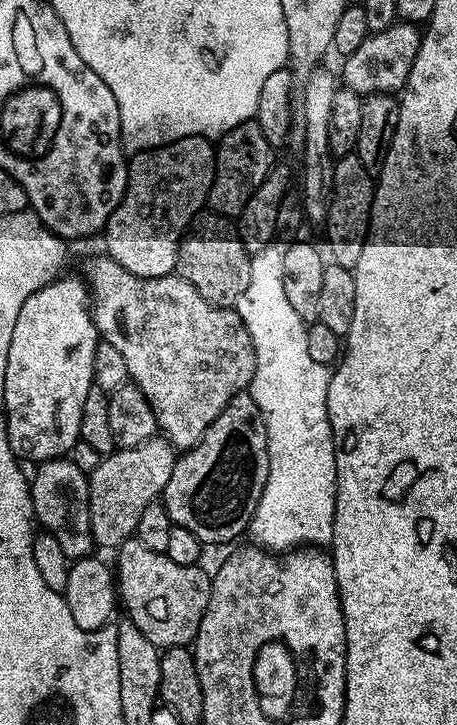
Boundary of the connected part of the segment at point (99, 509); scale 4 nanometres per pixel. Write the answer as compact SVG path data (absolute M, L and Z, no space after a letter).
M157 434L138 446L117 448L101 459L100 465L88 476L88 505L93 541L104 548L119 549L135 533L138 518L147 504L163 493L178 459L177 449Z

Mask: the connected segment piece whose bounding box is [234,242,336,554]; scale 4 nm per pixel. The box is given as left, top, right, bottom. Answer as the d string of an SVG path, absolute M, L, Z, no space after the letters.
M273 242L258 251L251 253L250 262L250 283L246 290L236 299L235 310L242 318L246 330L250 334L250 342L254 346L256 355L256 365L254 366L254 378L248 385L246 391L248 395L254 398L258 410L264 419L266 426L266 438L268 439L268 477L266 486L262 490L262 498L258 498L258 506L254 510L252 520L248 523L246 529L247 535L252 535L251 543L267 551L283 554L293 548L303 548L305 546L328 546L331 545L332 535L334 534L334 510L336 509L336 451L334 450L334 434L330 426L330 418L326 410L326 394L330 390L330 378L332 377L332 368L322 362L314 362L310 358L310 353L306 342L302 339L302 321L298 314L294 314L294 306L290 306L290 301L286 299L286 290L282 290L282 258L284 257L284 248L279 243Z

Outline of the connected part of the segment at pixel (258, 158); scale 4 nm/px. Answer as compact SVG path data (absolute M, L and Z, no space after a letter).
M255 122L239 124L225 136L219 137L216 148L216 173L208 191L207 207L218 216L239 217L246 202L250 202L254 190L262 186L264 179L272 171L274 167L272 152L274 152L273 144L266 138L266 134L262 134L260 125Z

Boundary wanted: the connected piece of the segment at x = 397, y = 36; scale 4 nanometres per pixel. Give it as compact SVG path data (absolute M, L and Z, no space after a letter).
M395 22L388 29L373 32L354 50L354 54L343 57L343 87L354 90L361 98L377 96L379 92L396 94L403 89L410 78L410 66L414 66L414 58L418 58L421 29L407 22Z

